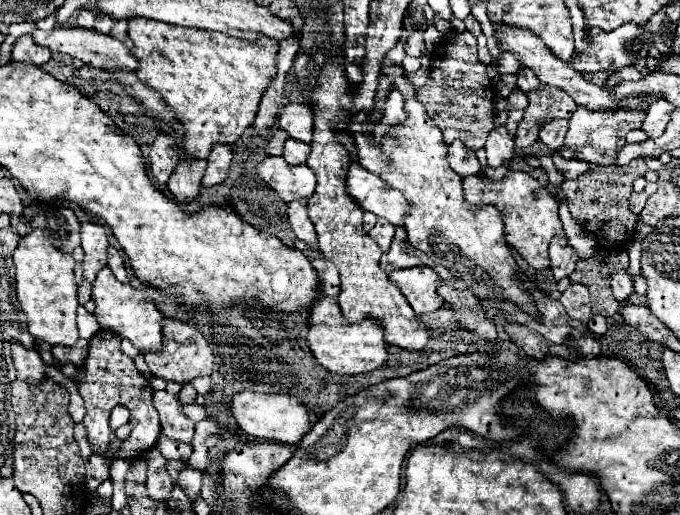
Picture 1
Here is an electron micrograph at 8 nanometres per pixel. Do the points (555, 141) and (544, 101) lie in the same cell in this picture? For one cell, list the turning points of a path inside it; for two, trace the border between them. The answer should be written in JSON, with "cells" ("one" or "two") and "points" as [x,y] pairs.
{"cells":"two","points":[[538,140],[538,134],[541,132],[541,129],[547,123],[550,123],[555,119],[562,118],[569,120]]}

